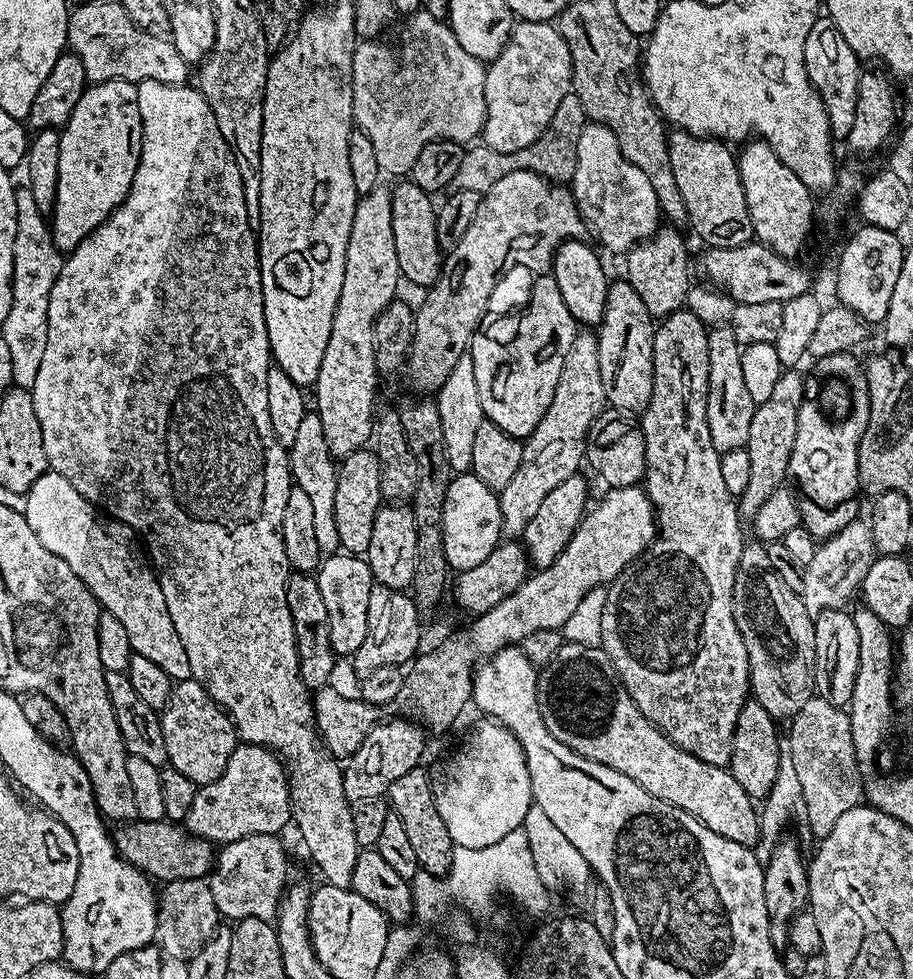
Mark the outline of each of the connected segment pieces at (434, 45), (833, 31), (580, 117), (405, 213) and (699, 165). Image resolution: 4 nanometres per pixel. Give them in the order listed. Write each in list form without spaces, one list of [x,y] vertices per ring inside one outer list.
[[[421,10],[403,20],[393,44],[364,38],[352,51],[352,119],[370,138],[381,173],[395,178],[411,173],[422,146],[430,142],[453,140],[467,145],[475,141],[484,131],[486,118],[485,61],[466,51],[441,17]]]
[[[817,18],[810,34],[806,34],[804,65],[814,90],[824,103],[833,141],[847,141],[850,130],[854,127],[854,106],[858,106],[858,82],[862,64],[854,50],[846,46],[846,38],[842,38],[842,34],[832,25],[831,20]]]
[[[574,94],[562,98],[558,110],[554,110],[554,118],[550,118],[550,126],[526,150],[514,150],[514,154],[500,154],[498,150],[490,150],[483,144],[477,143],[477,148],[469,147],[465,151],[462,163],[454,174],[451,187],[457,192],[474,190],[481,194],[488,192],[494,182],[506,178],[506,174],[514,174],[514,170],[530,170],[537,172],[546,180],[561,186],[567,185],[574,178],[576,169],[576,151],[578,138],[585,124],[589,123],[588,115],[582,110],[582,102]]]
[[[411,178],[399,181],[397,188],[391,189],[392,209],[394,218],[394,250],[398,253],[398,266],[401,277],[412,284],[417,284],[420,290],[427,290],[435,284],[440,276],[440,269],[445,257],[438,246],[438,230],[436,229],[437,205],[432,204],[433,197],[422,186],[418,186]]]
[[[683,130],[668,132],[670,170],[674,170],[674,182],[684,203],[683,215],[688,216],[698,239],[708,248],[729,248],[742,246],[753,239],[750,210],[746,206],[746,194],[742,190],[740,166],[734,152],[723,140],[713,140],[706,136],[690,136]]]

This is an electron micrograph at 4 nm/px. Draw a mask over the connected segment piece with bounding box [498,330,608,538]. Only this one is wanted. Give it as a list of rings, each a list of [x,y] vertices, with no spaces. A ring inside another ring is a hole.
[[[592,330],[577,331],[570,350],[566,350],[566,362],[562,362],[562,374],[550,401],[550,410],[542,414],[542,422],[538,422],[524,440],[518,471],[498,493],[505,537],[523,537],[546,494],[581,471],[580,464],[582,468],[586,460],[588,431],[598,417],[605,415],[607,404],[606,390],[602,390],[602,370],[598,366],[598,335]]]

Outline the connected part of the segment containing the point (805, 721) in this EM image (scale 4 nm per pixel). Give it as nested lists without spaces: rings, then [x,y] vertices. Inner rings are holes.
[[[813,698],[795,709],[796,717],[792,720],[792,729],[786,732],[786,752],[792,755],[792,772],[796,775],[796,784],[800,787],[799,799],[806,804],[807,820],[813,832],[820,832],[817,841],[826,838],[838,818],[846,810],[857,808],[866,796],[866,780],[860,777],[862,765],[856,759],[856,747],[852,737],[851,715],[841,705],[832,704],[827,698]]]

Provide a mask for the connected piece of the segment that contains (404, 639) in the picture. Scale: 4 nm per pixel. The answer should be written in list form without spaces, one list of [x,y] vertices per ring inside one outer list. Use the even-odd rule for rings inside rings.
[[[373,583],[370,590],[370,614],[366,614],[366,638],[350,657],[350,664],[363,678],[382,666],[404,666],[420,648],[420,619],[422,613],[407,591],[399,592]]]

